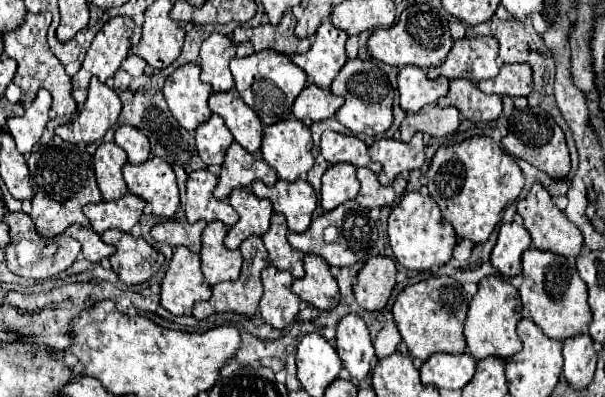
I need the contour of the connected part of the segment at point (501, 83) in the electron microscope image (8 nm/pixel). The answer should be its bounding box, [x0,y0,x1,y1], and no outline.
[478,63,532,95]

